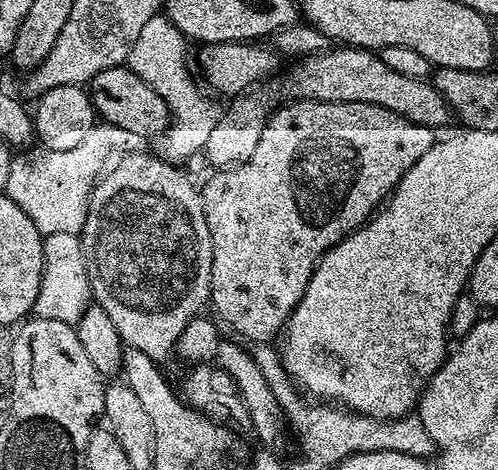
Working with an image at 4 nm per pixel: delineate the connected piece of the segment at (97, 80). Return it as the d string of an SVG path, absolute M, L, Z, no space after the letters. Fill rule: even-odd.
M126 64L114 65L105 71L97 71L89 82L91 103L95 112L106 124L116 130L124 129L127 133L136 133L139 137L158 138L167 132L171 121L171 108L153 91L149 83L145 83Z

